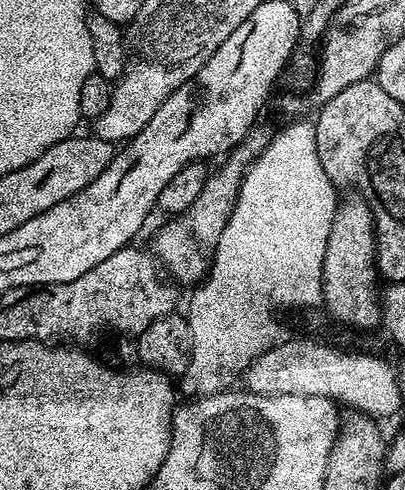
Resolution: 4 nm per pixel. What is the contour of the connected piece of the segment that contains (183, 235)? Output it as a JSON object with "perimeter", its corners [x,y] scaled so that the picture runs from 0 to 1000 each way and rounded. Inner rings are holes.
{"perimeter":[[[647,255],[622,259],[610,278],[543,331],[553,333],[533,349],[523,347],[514,355],[486,410],[477,410],[477,418],[467,418],[467,427],[452,437],[415,445],[412,457],[385,476],[380,527],[435,580],[481,582],[514,559],[531,502],[541,498],[546,476],[570,441],[570,431],[580,424],[583,408],[590,406],[590,388],[600,376],[600,361],[610,355],[610,343],[669,294],[672,282],[672,269],[659,269]]]}

